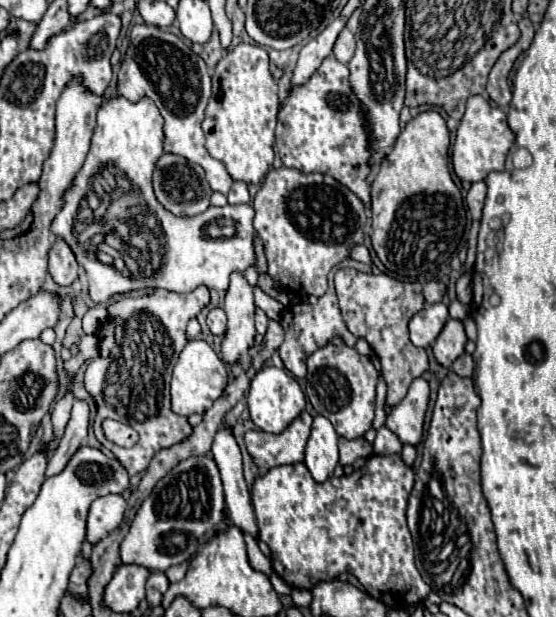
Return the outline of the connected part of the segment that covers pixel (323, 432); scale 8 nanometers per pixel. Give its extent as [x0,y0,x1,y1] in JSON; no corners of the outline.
[304,418,338,482]

